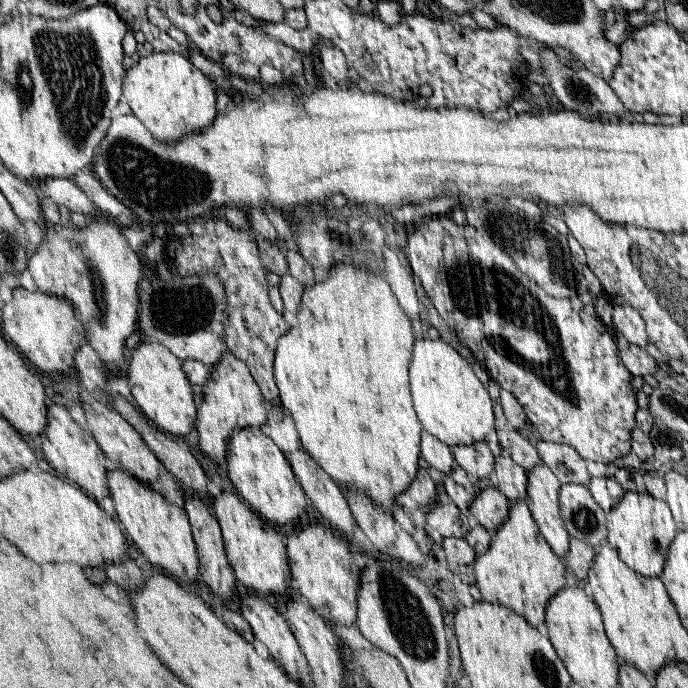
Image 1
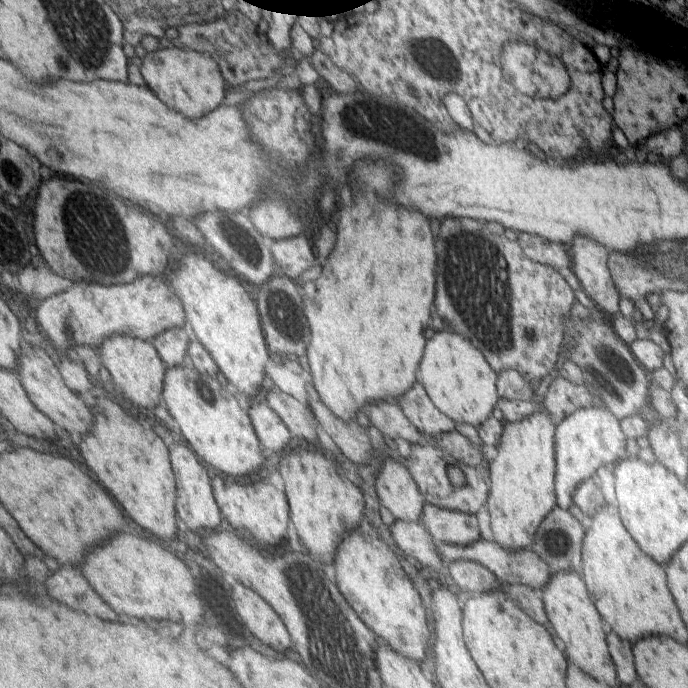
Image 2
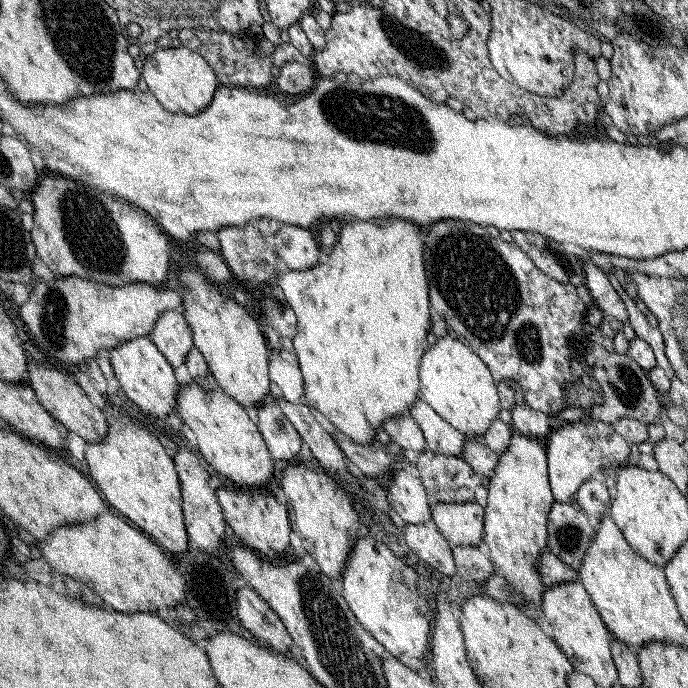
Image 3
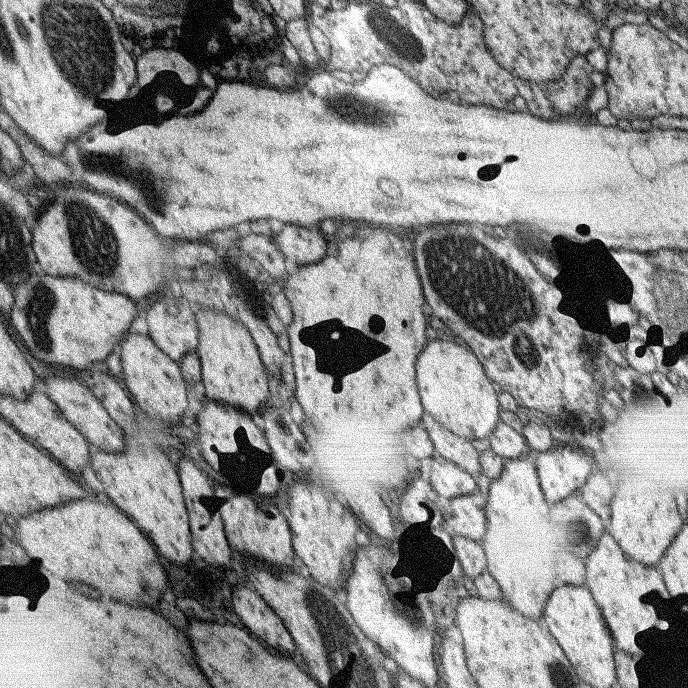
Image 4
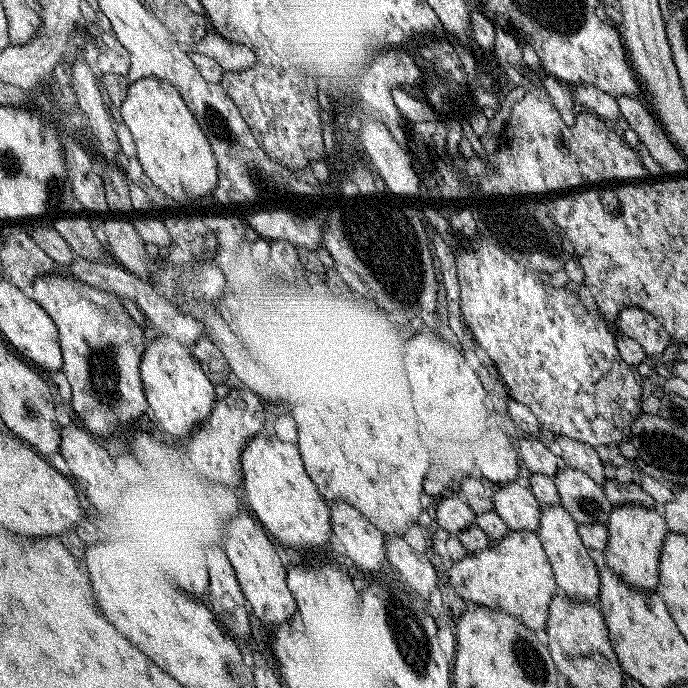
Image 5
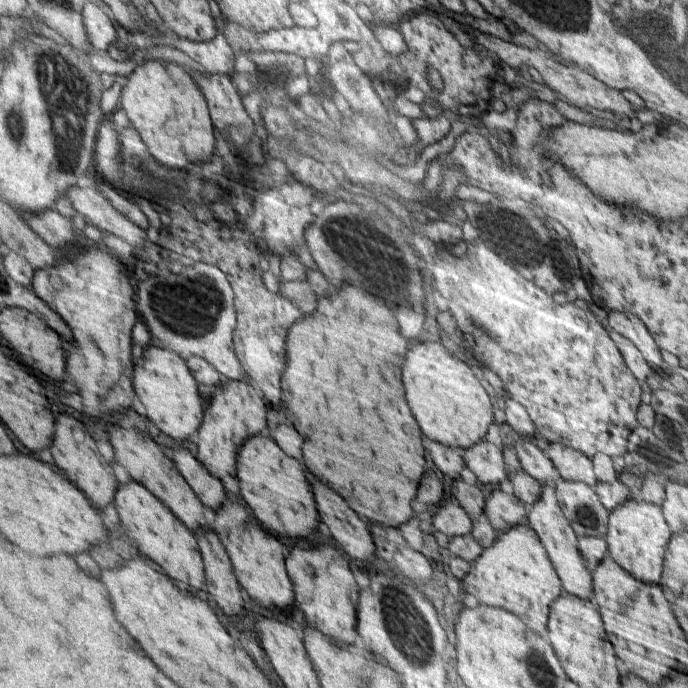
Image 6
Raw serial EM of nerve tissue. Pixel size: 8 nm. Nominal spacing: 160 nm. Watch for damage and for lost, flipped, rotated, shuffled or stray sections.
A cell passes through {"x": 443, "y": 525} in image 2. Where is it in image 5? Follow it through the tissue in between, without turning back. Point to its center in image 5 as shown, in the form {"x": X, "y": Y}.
{"x": 516, "y": 504}

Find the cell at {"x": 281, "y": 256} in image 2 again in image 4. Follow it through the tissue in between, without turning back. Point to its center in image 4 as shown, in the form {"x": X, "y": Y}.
{"x": 304, "y": 246}

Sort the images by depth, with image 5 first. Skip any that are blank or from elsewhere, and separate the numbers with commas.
5, 6, 1, 4, 3, 2

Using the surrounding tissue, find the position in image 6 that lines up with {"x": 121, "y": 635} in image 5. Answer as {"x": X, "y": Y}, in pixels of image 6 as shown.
{"x": 121, "y": 641}

